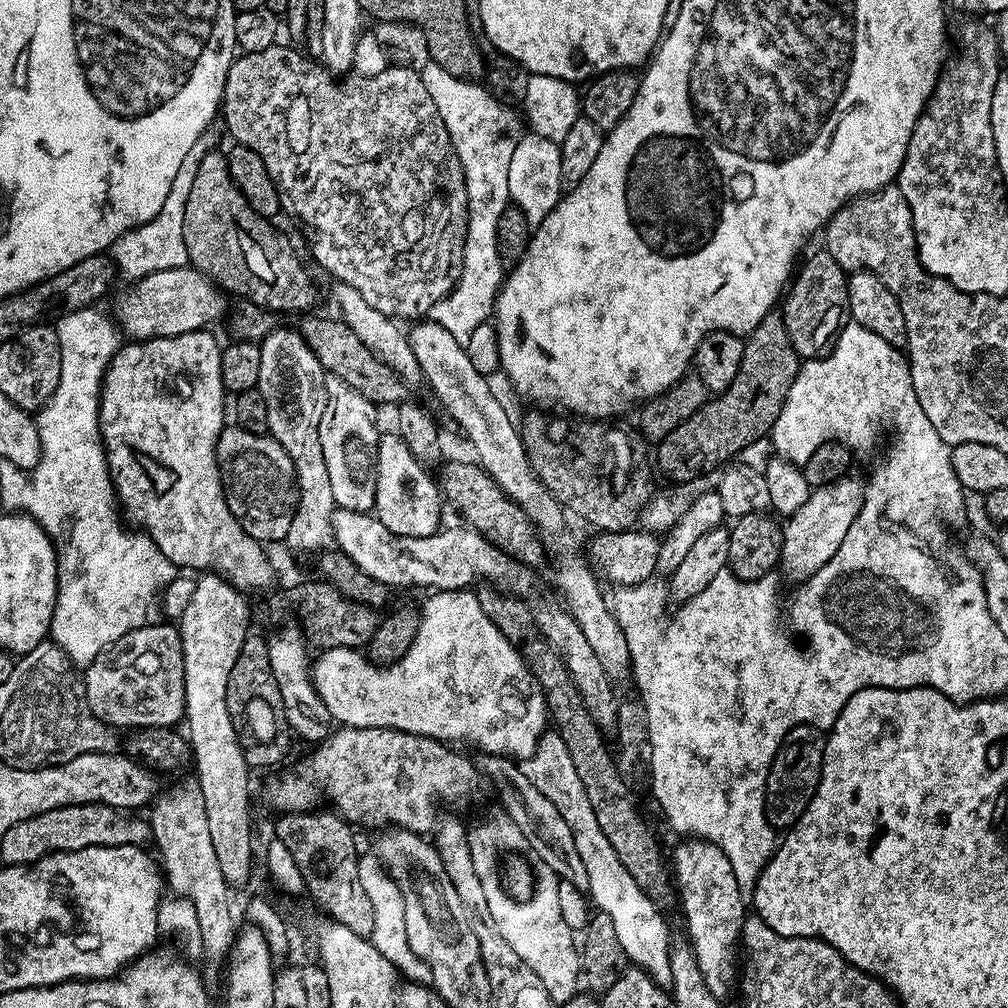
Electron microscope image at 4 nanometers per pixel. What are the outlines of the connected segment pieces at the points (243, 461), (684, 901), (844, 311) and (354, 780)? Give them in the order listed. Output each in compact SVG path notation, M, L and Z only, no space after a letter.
M225 426L216 443L216 461L230 512L251 537L263 544L285 541L299 502L295 468L286 450L268 434L255 436L239 426Z
M699 838L681 839L676 853L671 853L670 868L674 873L674 884L678 889L678 904L684 907L684 920L688 923L687 939L690 941L694 954L698 958L698 966L702 969L702 978L706 978L706 986L710 986L710 994L721 1002L732 991L738 988L738 960L736 964L736 952L738 956L738 945L742 940L744 931L744 917L746 915L746 897L738 890L738 882L732 873L730 862L726 854L717 844L711 844L708 840Z
M826 250L819 251L814 253L805 264L803 261L799 265L798 271L795 273L794 279L782 300L782 315L786 326L786 334L790 334L790 342L794 346L796 355L801 358L823 357L836 343L837 336L840 335L844 325L849 323L850 320L848 311L849 273L845 272L842 266L838 266L838 262L834 262L834 258Z
M343 726L337 727L325 740L319 741L315 745L316 748L316 764L311 764L310 761L304 760L301 764L296 764L293 768L285 770L281 776L276 776L264 788L264 796L268 799L268 804L272 808L277 808L277 813L283 814L285 812L294 812L297 810L308 810L313 807L312 796L316 796L320 792L320 788L324 791L324 796L329 800L331 807L335 809L339 815L343 816L345 820L351 822L353 825L359 824L384 824L380 826L395 826L397 828L405 828L408 832L418 832L421 834L428 834L433 831L435 822L438 817L438 810L436 810L436 803L439 800L445 800L448 804L456 804L459 800L464 800L476 787L482 783L482 776L478 771L477 765L472 764L460 752L455 752L455 747L449 746L447 743L434 740L430 736L415 736L409 732L399 732L393 728L346 728Z

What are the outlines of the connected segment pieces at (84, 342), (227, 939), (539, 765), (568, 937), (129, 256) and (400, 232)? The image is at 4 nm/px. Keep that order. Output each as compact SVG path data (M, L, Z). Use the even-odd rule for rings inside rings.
M89 306L80 308L77 312L68 312L65 316L59 317L55 321L54 327L58 334L60 343L60 357L62 366L60 367L60 381L54 390L54 394L43 408L39 409L35 417L38 438L40 439L40 460L35 468L28 470L8 470L4 476L4 504L5 509L19 510L24 504L34 504L32 506L32 517L42 526L45 537L52 541L54 552L54 614L52 615L52 631L50 633L51 643L57 644L62 650L66 650L68 657L77 669L87 669L89 664L98 658L102 650L106 650L118 638L122 638L126 633L138 630L150 622L148 616L148 604L156 604L162 590L167 587L171 580L178 575L178 569L158 550L158 546L148 537L145 532L139 530L129 530L122 523L121 513L118 511L118 501L116 499L116 489L112 487L112 476L108 473L108 458L104 451L104 441L100 438L100 384L104 380L104 371L108 369L108 363L112 361L112 356L122 347L122 336L118 331L118 325L111 315L99 312L99 307Z
M188 778L173 786L169 792L161 791L150 805L152 817L146 823L151 839L156 840L160 851L159 863L162 865L166 884L177 897L184 897L193 903L198 916L199 929L202 930L204 956L229 955L238 935L238 923L232 917L232 900L226 878L218 866L218 854L214 854L214 841L210 838L210 822L206 818L206 802L202 798L200 784Z
M555 730L545 731L540 737L536 753L523 761L522 769L530 782L554 802L563 821L570 826L579 857L586 866L589 879L587 895L599 911L610 914L614 930L618 933L618 942L622 942L622 950L629 961L642 969L655 984L671 985L670 950L673 933L668 933L668 924L660 913L663 911L647 896L642 886L638 886L638 882L630 878L630 870L622 866L622 858L614 854L614 846L610 846L606 834L602 834L602 826L598 826L598 818L594 818L590 798L586 798L586 789L582 787L578 770L570 759L570 750L566 750L566 742L562 742L560 733Z
M493 802L485 810L484 818L484 821L468 828L467 838L474 869L481 881L491 917L502 938L517 951L526 966L534 970L538 978L542 978L553 1005L563 1006L571 996L577 995L576 980L578 984L582 976L582 956L578 951L577 941L576 944L572 941L574 930L562 917L561 902L558 898L561 879L549 866L537 863L534 868L532 896L528 900L513 899L502 883L498 854L500 848L512 852L508 854L525 853L530 849L529 842L500 803Z
M195 155L187 156L182 162L182 170L174 174L174 186L170 186L170 194L166 194L166 202L162 210L154 214L154 218L130 232L124 232L110 249L111 259L117 269L135 282L143 276L158 270L182 268L189 263L186 242L184 241L184 223L186 222L186 198L190 194L190 186L194 186L194 174L198 160Z
M275 42L268 49L244 52L233 59L224 87L222 120L224 116L224 124L236 144L245 144L262 158L262 162L266 162L266 170L270 170L270 178L274 178L276 189L280 192L283 211L293 212L306 227L316 231L312 236L312 254L330 275L337 276L335 279L339 283L354 286L354 290L358 290L358 294L362 294L362 298L366 298L374 310L382 310L382 314L393 318L423 317L449 294L460 279L468 230L467 188L463 167L443 124L442 114L438 112L429 91L423 86L420 72L415 68L387 66L380 74L372 77L348 74L341 79L345 79L341 84L335 84L331 80L333 77L319 63L313 62L303 51L295 52L295 47L289 47L282 42Z

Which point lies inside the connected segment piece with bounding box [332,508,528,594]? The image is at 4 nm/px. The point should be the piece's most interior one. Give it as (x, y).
(449, 559)

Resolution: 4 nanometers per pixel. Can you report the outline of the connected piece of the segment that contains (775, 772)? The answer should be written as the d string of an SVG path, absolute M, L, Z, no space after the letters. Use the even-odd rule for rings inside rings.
M799 724L786 734L780 743L772 765L768 767L768 777L764 787L764 813L768 822L777 830L787 830L810 806L822 774L825 733L814 724Z

